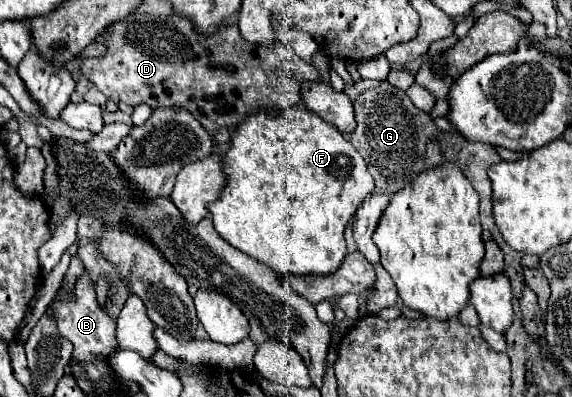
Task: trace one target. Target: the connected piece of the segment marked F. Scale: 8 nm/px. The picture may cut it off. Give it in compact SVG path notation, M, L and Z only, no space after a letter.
M295 106L293 108L277 108L277 110L259 110L257 114L245 116L245 120L241 124L237 124L237 128L231 134L231 148L225 152L225 158L223 158L223 172L225 172L227 184L225 184L219 200L209 204L209 214L213 218L215 230L231 246L235 246L241 252L249 254L251 258L263 262L277 274L305 274L305 272L329 274L329 272L335 272L339 268L341 260L347 256L347 246L345 246L345 238L343 238L345 224L353 218L353 212L361 206L365 196L369 196L369 192L373 190L373 178L367 172L367 164L361 158L361 154L353 148L353 144L333 124L325 122L321 116L315 116L313 112L309 112L305 108L301 110Z

